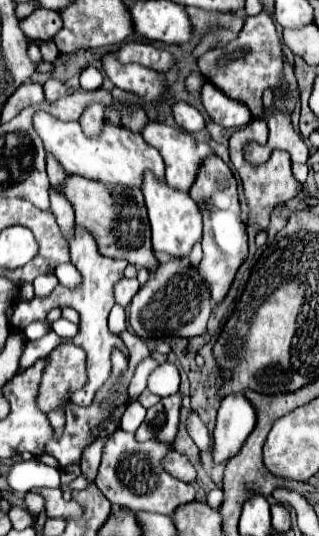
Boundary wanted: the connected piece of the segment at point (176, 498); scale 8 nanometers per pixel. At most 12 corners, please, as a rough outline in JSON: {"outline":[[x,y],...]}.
{"outline":[[118,428],[94,484],[112,504],[172,516],[196,498],[172,448]]}

